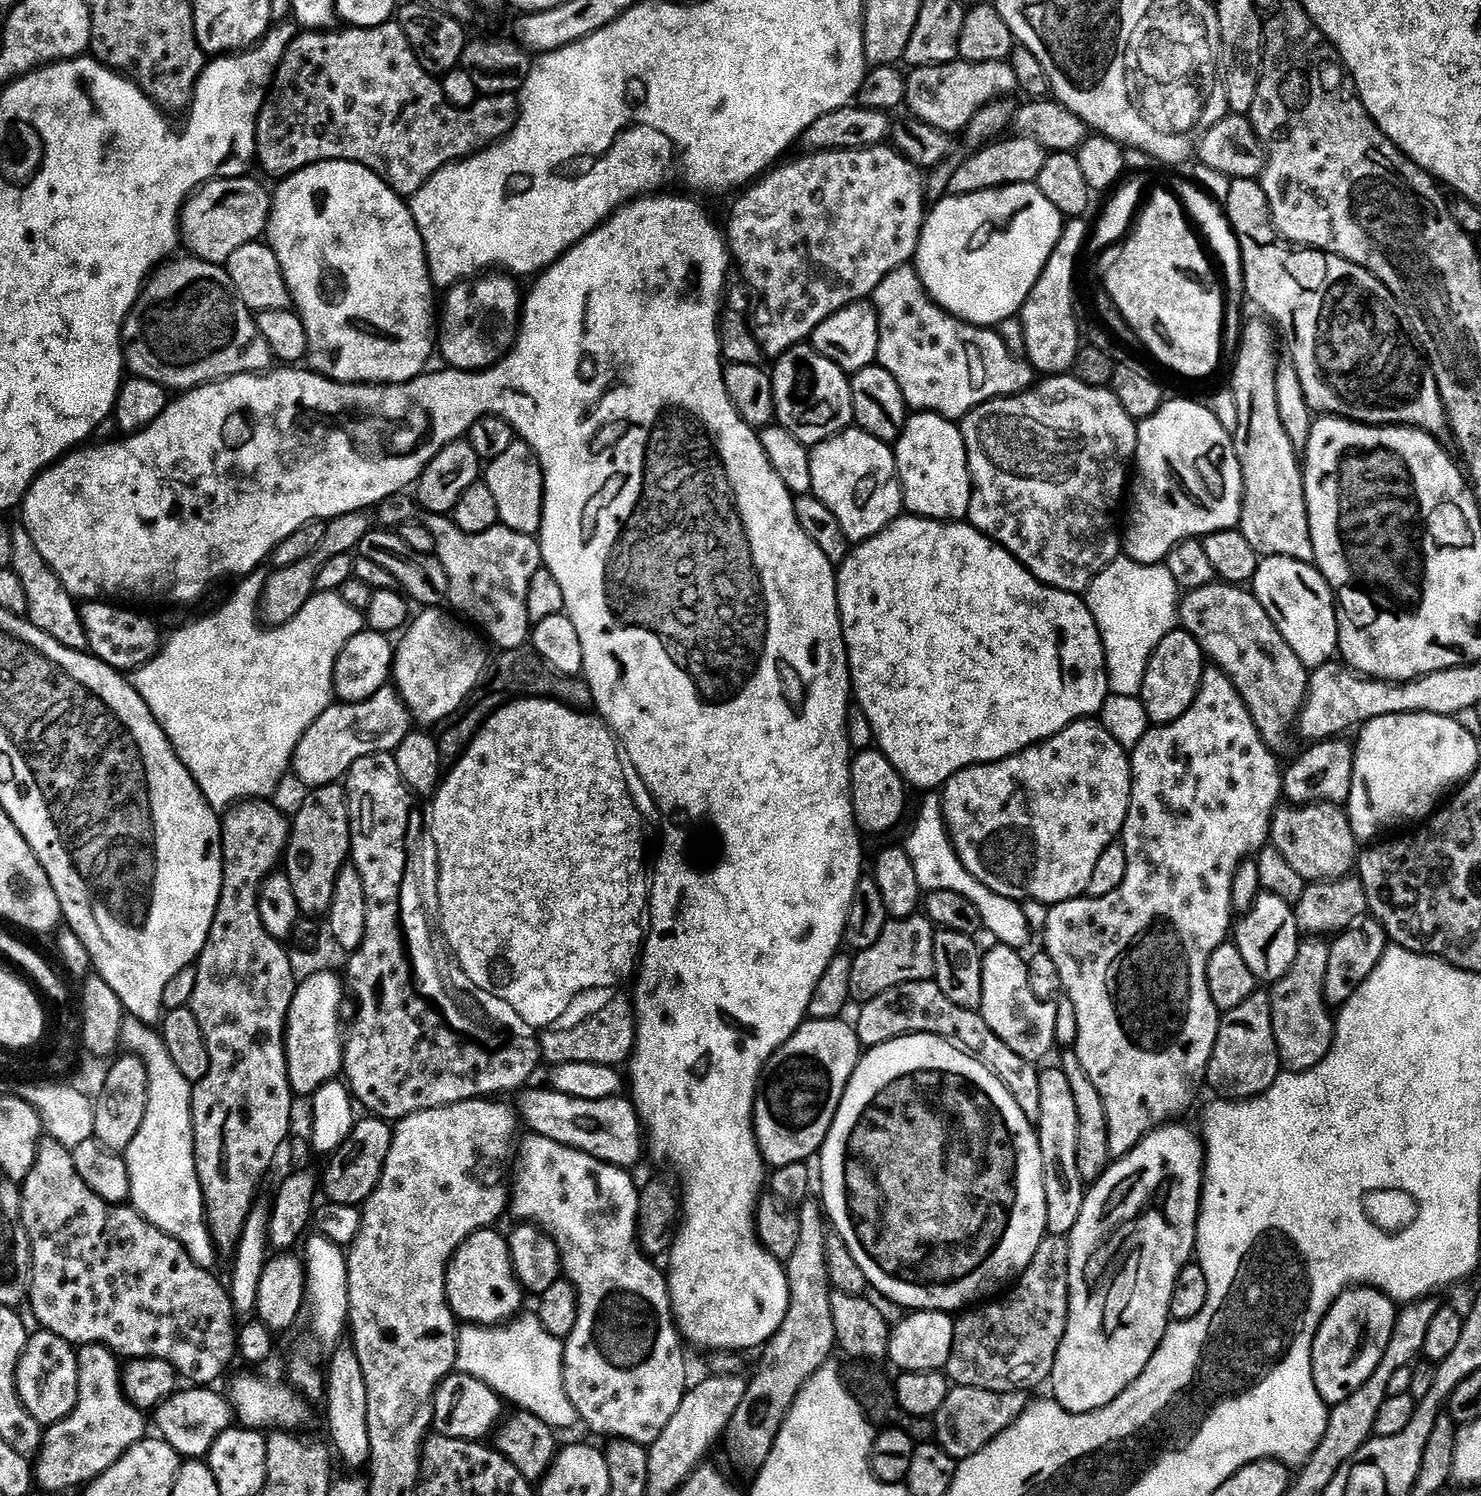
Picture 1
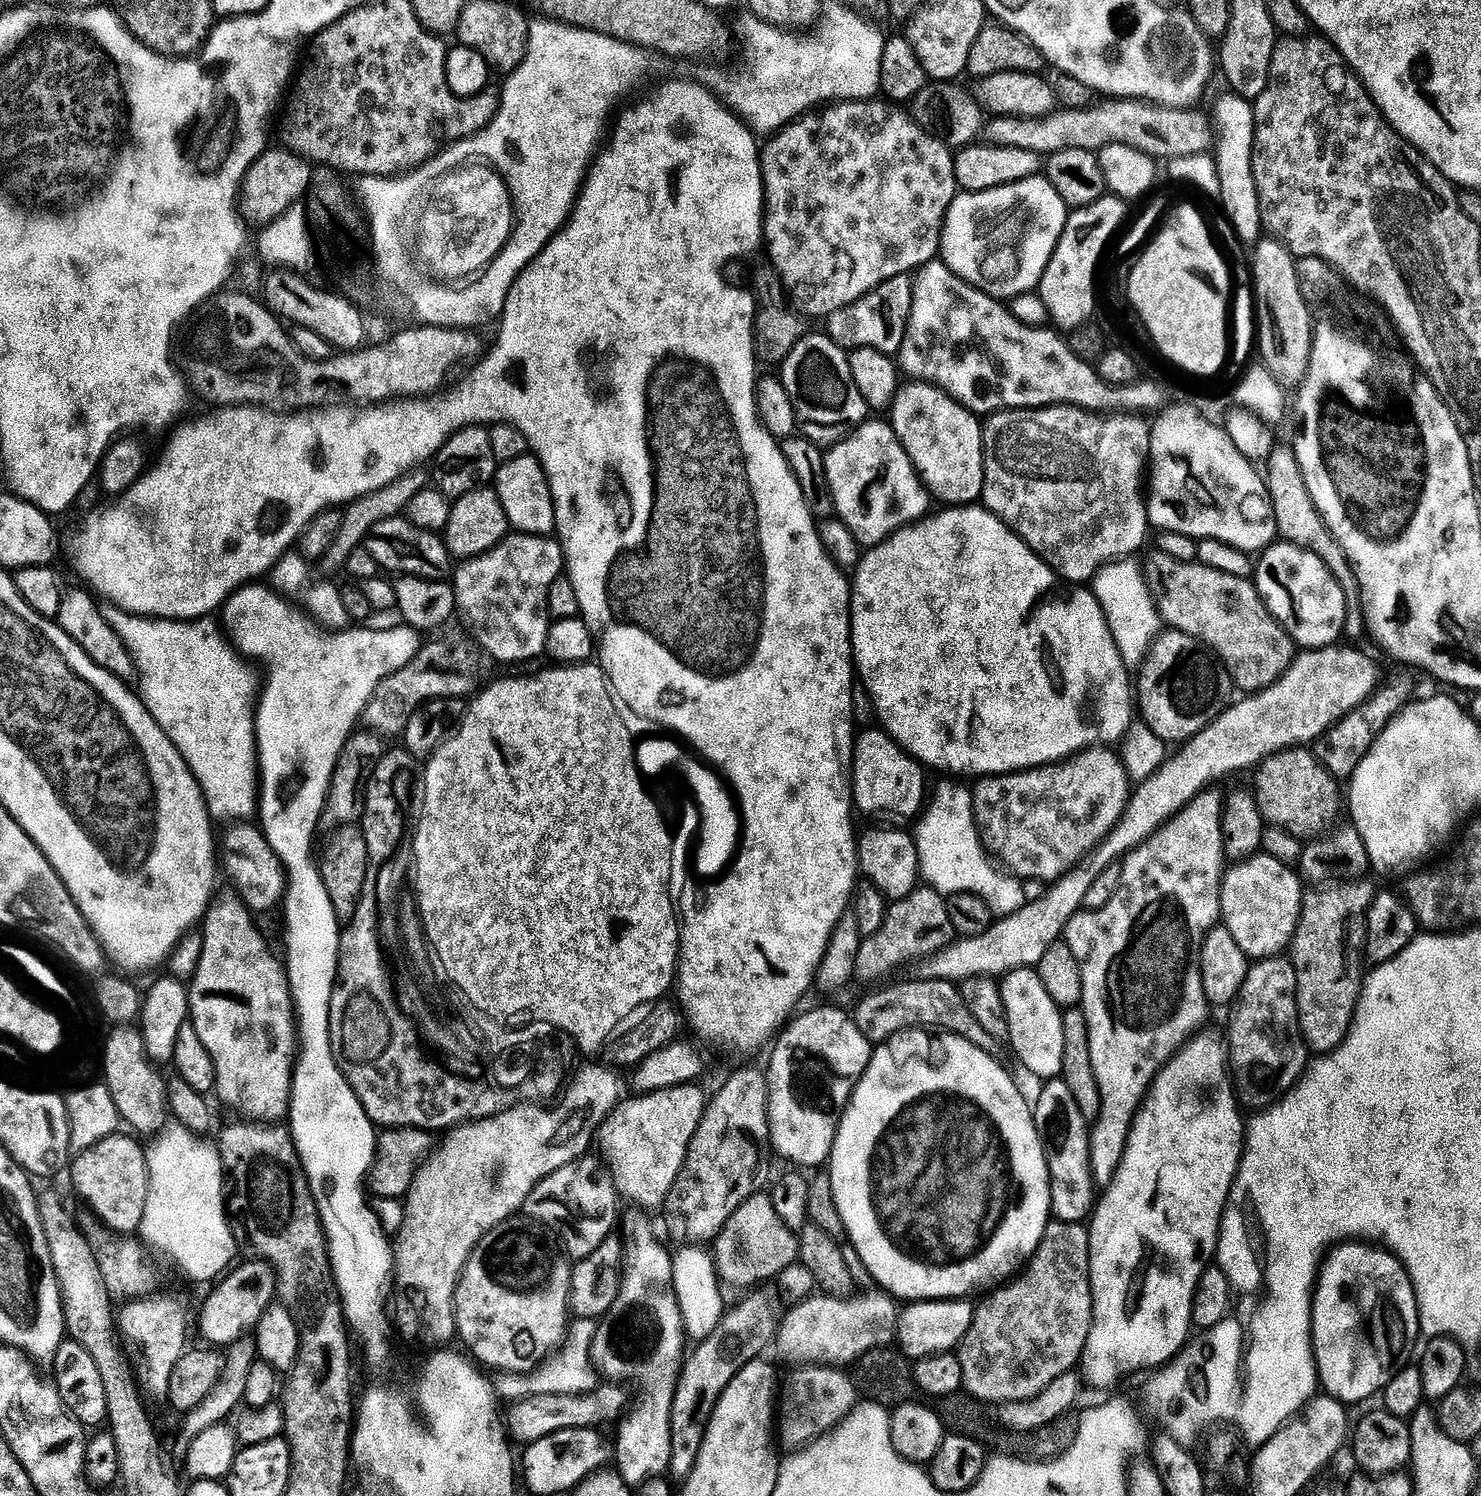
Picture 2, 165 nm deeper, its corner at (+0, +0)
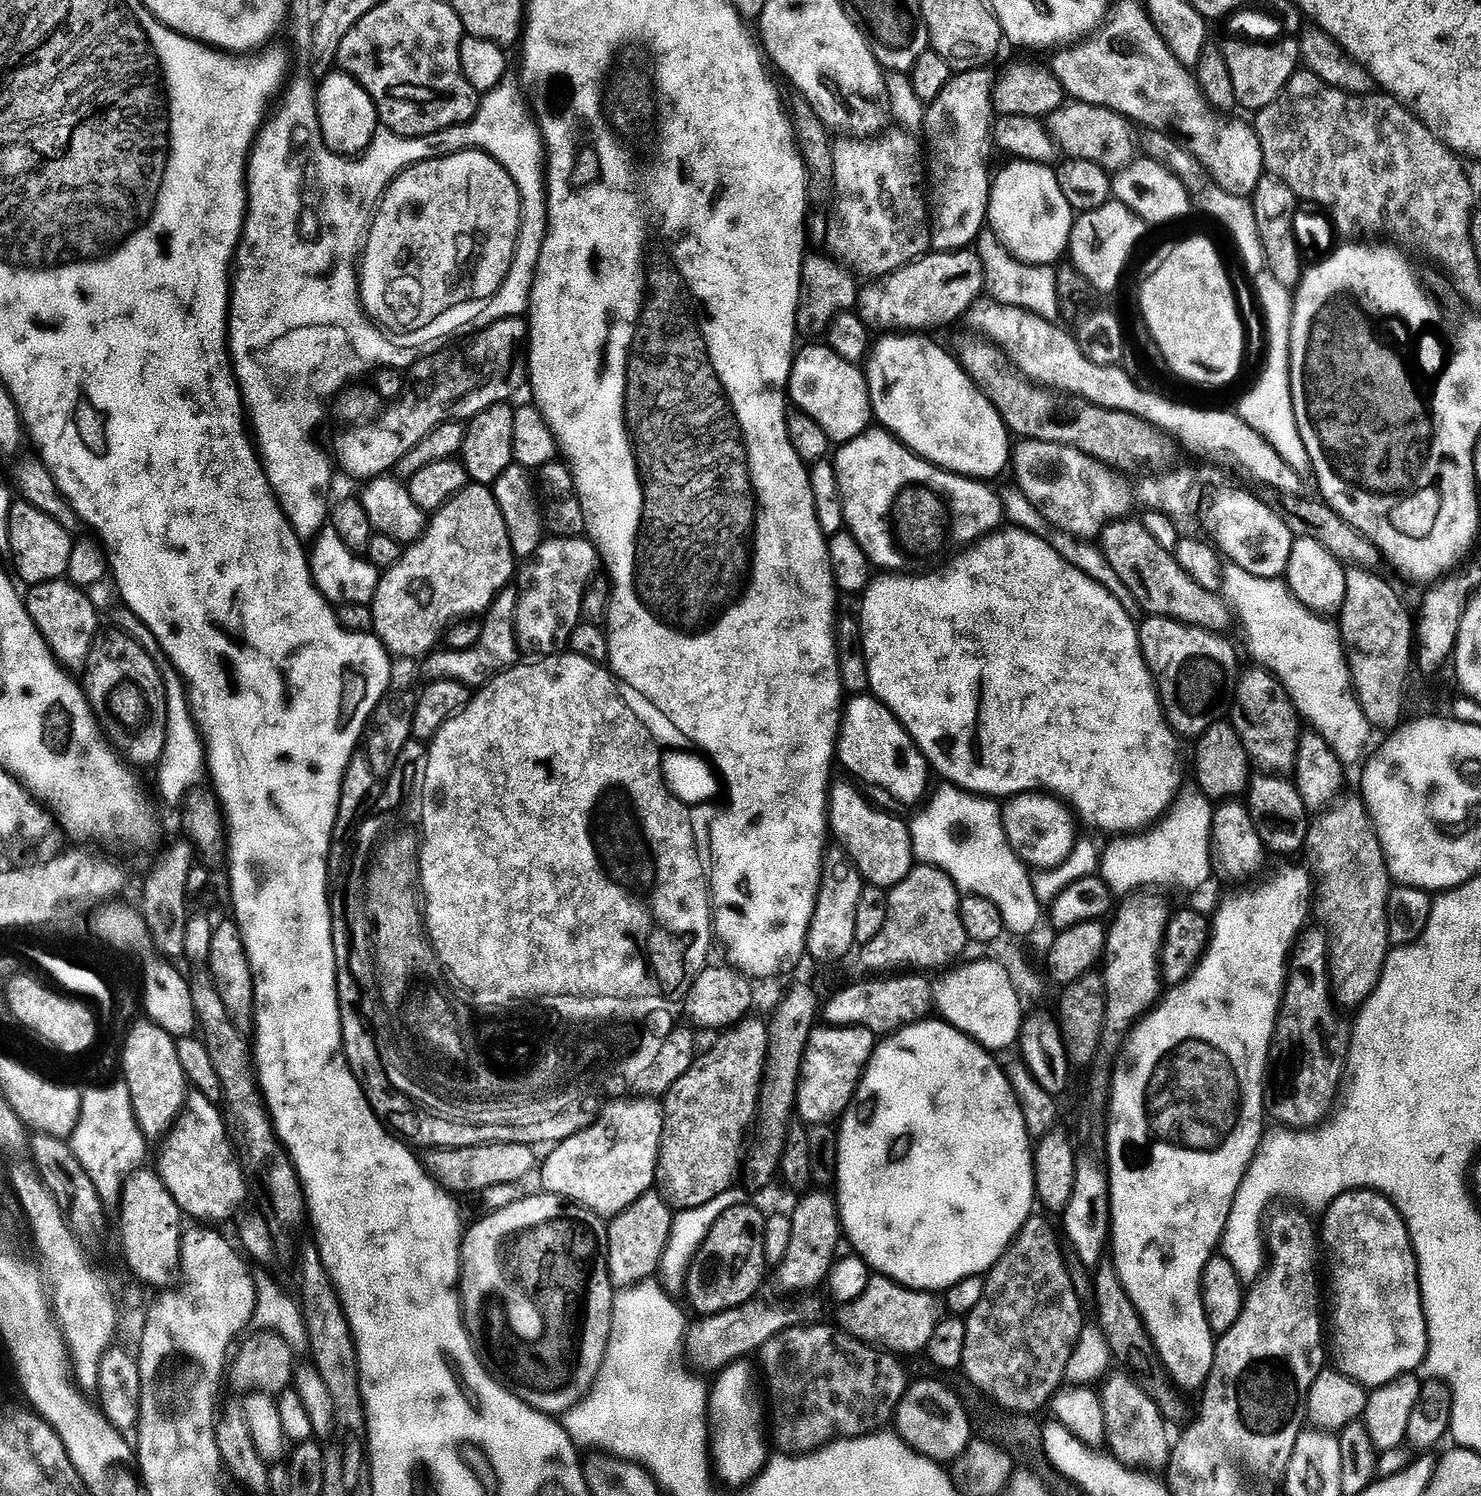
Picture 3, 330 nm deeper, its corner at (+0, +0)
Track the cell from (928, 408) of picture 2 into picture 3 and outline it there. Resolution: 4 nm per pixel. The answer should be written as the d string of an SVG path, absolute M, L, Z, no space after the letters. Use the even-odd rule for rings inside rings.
M888 334L875 341L866 361L868 393L872 399L872 414L879 427L889 431L905 448L945 472L966 476L970 480L992 482L1010 464L1010 433L998 410L983 396L971 380L964 365L944 348L928 341L924 334Z

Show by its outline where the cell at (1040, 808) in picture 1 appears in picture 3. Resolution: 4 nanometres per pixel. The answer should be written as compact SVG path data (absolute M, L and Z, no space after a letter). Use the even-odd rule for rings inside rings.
M1043 791L1024 792L1002 804L1006 838L1014 854L1032 870L1059 869L1075 850L1077 817L1065 801Z

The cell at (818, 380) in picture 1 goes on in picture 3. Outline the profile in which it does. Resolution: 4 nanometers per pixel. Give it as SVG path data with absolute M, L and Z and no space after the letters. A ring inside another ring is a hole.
M820 342L809 344L812 344L809 348L801 347L795 353L787 395L799 411L814 418L826 430L833 445L848 444L868 431L874 420L868 377L857 365L846 362L846 358L838 358L832 348Z

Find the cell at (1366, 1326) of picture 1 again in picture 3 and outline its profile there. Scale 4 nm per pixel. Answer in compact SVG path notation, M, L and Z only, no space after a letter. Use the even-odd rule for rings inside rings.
M1360 1189L1354 1192L1347 1192L1344 1195L1340 1195L1337 1200L1335 1200L1332 1204L1329 1204L1327 1208L1324 1209L1322 1213L1322 1219L1324 1219L1324 1229L1321 1227L1318 1232L1319 1239L1322 1241L1322 1252L1328 1255L1328 1288L1326 1284L1326 1292L1332 1295L1332 1320L1330 1316L1330 1356L1336 1359L1336 1364L1334 1364L1335 1371L1340 1372L1343 1376L1348 1376L1354 1382L1358 1382L1359 1384L1363 1384L1365 1389L1371 1390L1374 1388L1380 1388L1384 1384L1388 1384L1394 1378L1398 1378L1399 1376L1407 1376L1409 1374L1415 1373L1417 1369L1423 1365L1424 1355L1428 1352L1428 1327L1426 1326L1426 1318L1424 1317L1424 1303L1422 1302L1422 1298L1420 1297L1420 1270L1416 1266L1416 1251L1412 1249L1412 1239L1410 1238L1410 1234L1406 1230L1406 1222L1403 1218L1398 1214L1398 1210L1393 1204L1389 1202L1385 1196L1381 1195L1379 1192L1372 1192L1368 1189Z

